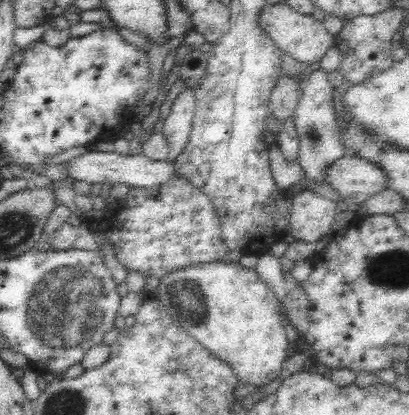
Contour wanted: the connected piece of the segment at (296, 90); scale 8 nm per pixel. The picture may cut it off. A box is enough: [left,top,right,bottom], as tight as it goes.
[269,74,303,121]

